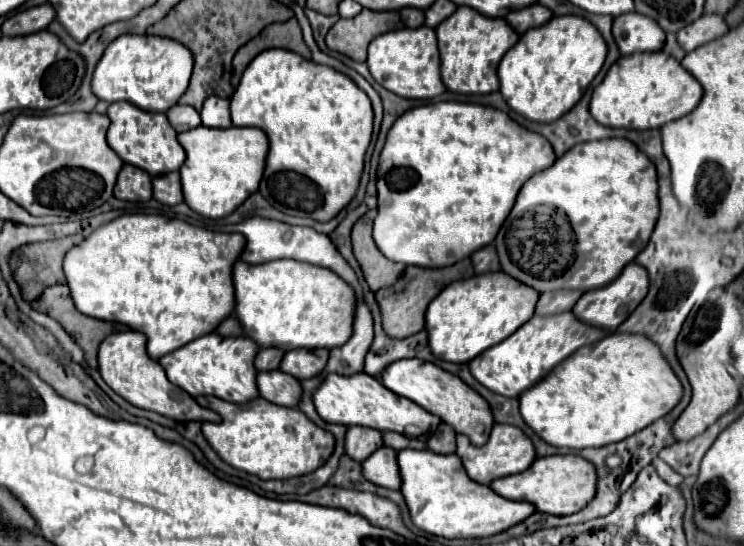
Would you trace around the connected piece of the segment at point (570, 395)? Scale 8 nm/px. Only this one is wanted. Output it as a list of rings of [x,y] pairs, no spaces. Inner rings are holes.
[[[613,332],[595,344],[579,348],[579,352],[573,352],[567,360],[563,360],[563,364],[557,364],[547,378],[535,384],[535,388],[523,392],[523,396],[519,396],[519,412],[547,444],[557,448],[583,450],[629,438],[651,422],[663,418],[673,406],[677,406],[681,396],[683,384],[653,340],[647,340],[647,336],[639,334]]]

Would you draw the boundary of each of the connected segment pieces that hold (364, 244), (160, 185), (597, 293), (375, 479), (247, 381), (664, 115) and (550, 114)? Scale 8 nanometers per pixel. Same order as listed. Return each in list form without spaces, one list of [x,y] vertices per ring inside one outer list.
[[[369,210],[365,216],[357,220],[351,232],[353,254],[359,260],[363,274],[367,278],[367,284],[373,292],[381,290],[383,286],[395,284],[405,270],[405,264],[395,264],[387,260],[383,254],[379,254],[379,248],[373,244],[375,240],[371,236],[371,228],[373,228],[375,216],[377,216],[377,210]]]
[[[169,172],[153,178],[153,196],[161,204],[175,206],[183,202],[183,192],[181,192],[181,182],[179,182],[179,172]]]
[[[631,262],[623,268],[623,272],[607,286],[603,288],[595,288],[585,292],[579,302],[575,304],[573,312],[581,322],[587,322],[591,326],[599,326],[605,330],[617,330],[617,326],[621,322],[627,320],[627,316],[637,308],[637,304],[643,300],[643,296],[647,294],[649,288],[649,274],[643,266],[639,266],[637,262]]]
[[[381,446],[363,462],[363,476],[377,486],[401,488],[399,480],[399,464],[397,464],[397,450]]]
[[[211,332],[163,356],[159,364],[165,368],[167,378],[191,396],[217,396],[227,402],[249,402],[259,396],[255,388],[255,352],[259,352],[259,346],[247,336],[223,338]]]
[[[635,52],[635,56],[621,56],[607,72],[603,82],[593,90],[591,114],[603,126],[649,130],[687,116],[701,100],[701,84],[669,54]]]
[[[555,16],[539,28],[527,30],[499,64],[501,94],[521,116],[535,122],[553,122],[569,112],[591,80],[599,74],[607,56],[601,32],[581,16]]]

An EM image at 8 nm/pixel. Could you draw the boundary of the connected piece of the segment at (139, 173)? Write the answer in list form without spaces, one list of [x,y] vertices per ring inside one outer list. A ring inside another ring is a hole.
[[[125,164],[123,170],[119,172],[115,198],[127,202],[147,202],[151,198],[151,176],[141,168]]]

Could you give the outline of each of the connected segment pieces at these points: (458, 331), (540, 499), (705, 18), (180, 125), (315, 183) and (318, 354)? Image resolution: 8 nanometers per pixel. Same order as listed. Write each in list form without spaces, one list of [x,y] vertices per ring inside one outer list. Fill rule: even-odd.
[[[505,272],[479,274],[467,280],[451,282],[429,304],[425,314],[425,330],[429,334],[431,352],[447,362],[469,362],[487,348],[509,338],[523,322],[535,314],[539,294]]]
[[[557,454],[547,458],[537,458],[531,468],[527,468],[521,474],[511,474],[499,480],[491,482],[491,488],[507,498],[507,500],[523,500],[535,504],[539,512],[547,512],[553,516],[567,516],[573,512],[579,512],[583,506],[589,504],[591,498],[595,498],[595,466],[575,454]]]
[[[703,14],[695,24],[687,24],[687,28],[681,28],[677,32],[677,42],[685,52],[695,50],[701,44],[707,44],[727,32],[725,18],[721,14]]]
[[[177,104],[167,112],[167,118],[169,118],[169,124],[175,128],[175,132],[185,132],[201,124],[199,112],[193,106]]]
[[[265,50],[247,66],[231,98],[231,120],[235,126],[261,128],[269,138],[271,148],[259,192],[273,208],[289,216],[329,222],[357,194],[365,166],[365,152],[373,134],[373,108],[367,94],[341,72],[305,60],[291,50]]]
[[[297,348],[297,350],[291,350],[285,354],[285,358],[281,362],[281,370],[299,380],[307,380],[307,378],[313,378],[323,372],[323,368],[327,364],[327,356],[329,356],[327,348],[315,348],[315,350]]]

